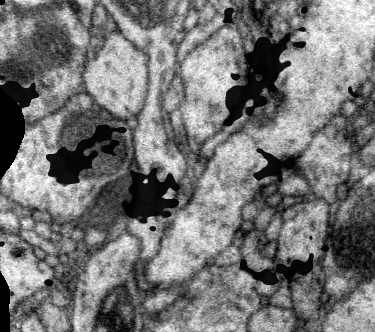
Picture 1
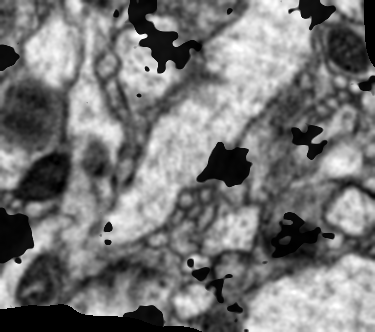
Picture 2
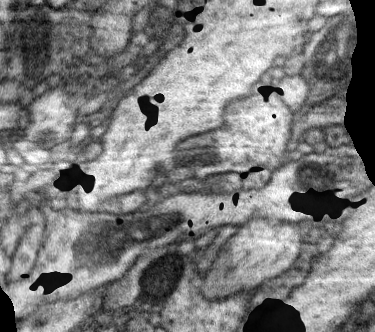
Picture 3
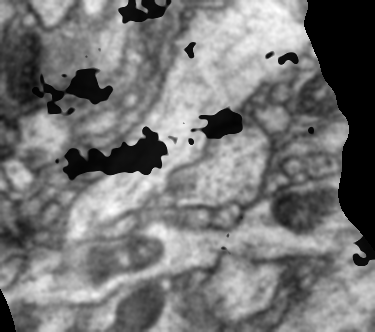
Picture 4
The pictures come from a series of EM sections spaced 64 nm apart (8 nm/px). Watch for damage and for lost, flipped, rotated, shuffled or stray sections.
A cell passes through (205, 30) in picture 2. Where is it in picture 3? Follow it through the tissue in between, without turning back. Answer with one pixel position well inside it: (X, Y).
(292, 91)

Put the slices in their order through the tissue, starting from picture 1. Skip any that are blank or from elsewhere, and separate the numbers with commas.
1, 2, 4, 3

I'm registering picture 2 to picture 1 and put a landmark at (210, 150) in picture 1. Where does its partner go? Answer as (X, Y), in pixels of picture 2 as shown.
(153, 117)

